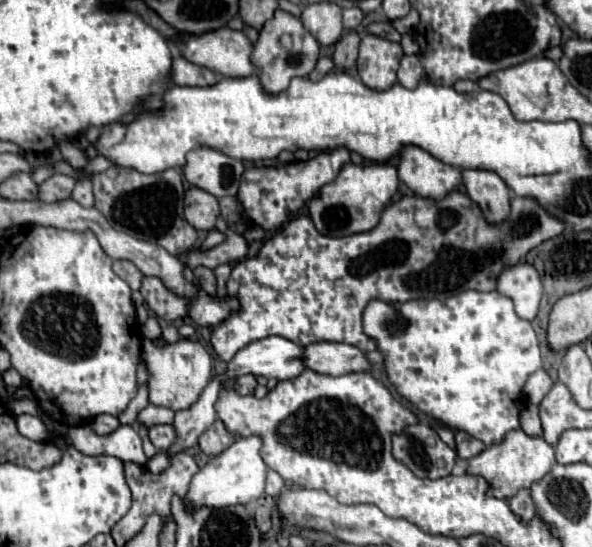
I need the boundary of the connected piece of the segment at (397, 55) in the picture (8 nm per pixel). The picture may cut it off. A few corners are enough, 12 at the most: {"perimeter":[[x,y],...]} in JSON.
{"perimeter":[[363,34],[359,76],[373,90],[397,82],[399,44]]}

